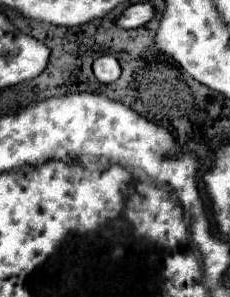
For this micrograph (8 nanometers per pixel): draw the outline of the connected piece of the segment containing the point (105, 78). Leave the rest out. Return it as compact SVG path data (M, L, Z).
M104 54L98 60L94 60L94 74L100 82L116 82L120 78L120 64L114 56Z

